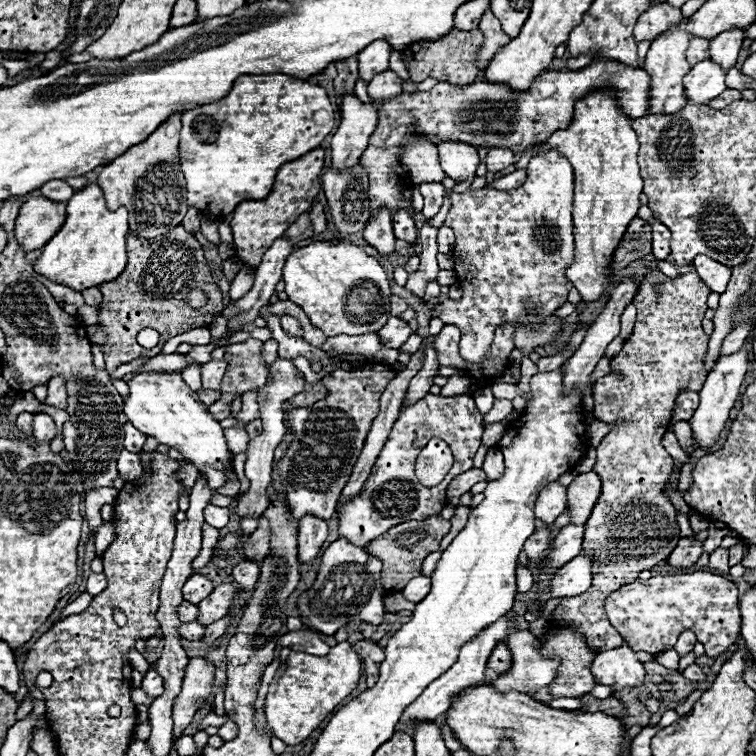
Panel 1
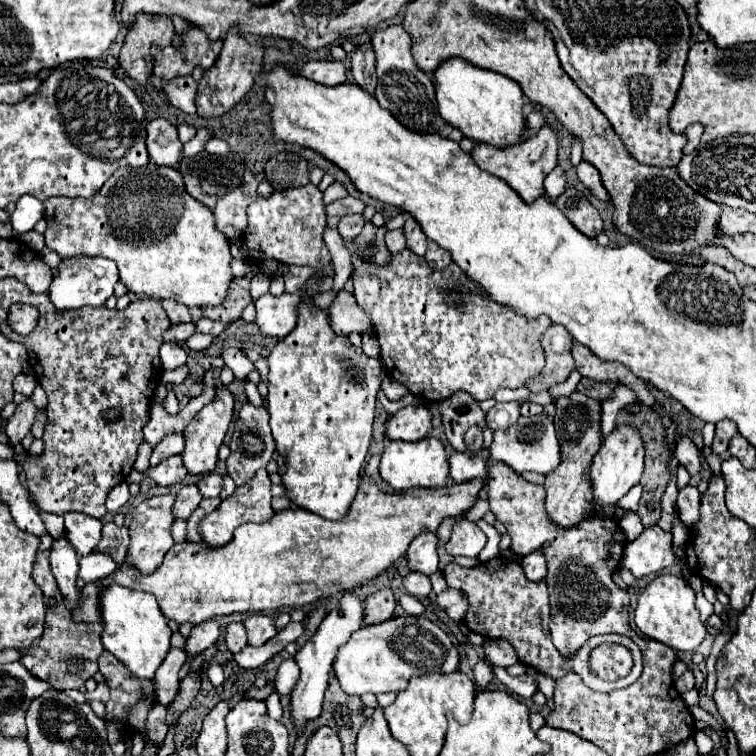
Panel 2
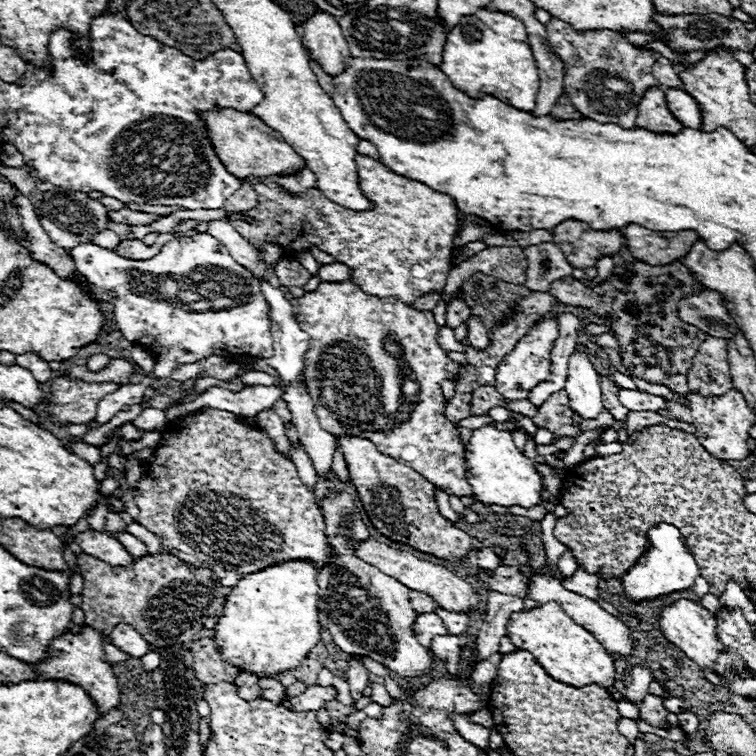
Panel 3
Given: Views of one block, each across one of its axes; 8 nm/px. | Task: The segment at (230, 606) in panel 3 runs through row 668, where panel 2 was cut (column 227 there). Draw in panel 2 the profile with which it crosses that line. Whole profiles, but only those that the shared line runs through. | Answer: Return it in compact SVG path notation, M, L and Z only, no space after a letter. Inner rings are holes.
M148 164L142 168L122 168L108 178L104 188L92 200L80 198L48 198L44 200L44 218L48 228L44 232L46 246L56 250L62 258L68 256L104 256L118 264L120 282L134 294L154 300L176 300L188 308L218 306L228 294L232 282L230 274L230 242L216 230L214 214L198 200L188 196L182 174L174 168L156 168Z

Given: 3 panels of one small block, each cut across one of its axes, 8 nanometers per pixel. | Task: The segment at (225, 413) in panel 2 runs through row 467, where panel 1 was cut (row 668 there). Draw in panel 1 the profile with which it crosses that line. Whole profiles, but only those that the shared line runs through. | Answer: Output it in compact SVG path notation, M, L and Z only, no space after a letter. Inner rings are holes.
M192 656L186 666L182 690L174 698L172 720L174 720L176 738L180 738L184 728L192 722L200 702L212 696L212 688L214 688L212 682L214 682L214 664L204 656Z

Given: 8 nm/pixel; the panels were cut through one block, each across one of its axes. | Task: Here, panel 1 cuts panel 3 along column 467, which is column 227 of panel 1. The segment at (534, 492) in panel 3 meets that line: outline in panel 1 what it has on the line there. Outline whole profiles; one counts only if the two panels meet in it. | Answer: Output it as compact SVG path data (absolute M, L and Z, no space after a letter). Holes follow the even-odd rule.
M134 374L128 388L130 392L124 398L124 414L128 420L146 436L154 436L160 444L178 448L186 462L198 466L212 488L220 488L228 478L226 472L230 468L232 452L228 450L220 422L214 420L206 404L196 400L196 394L182 380L182 374Z

